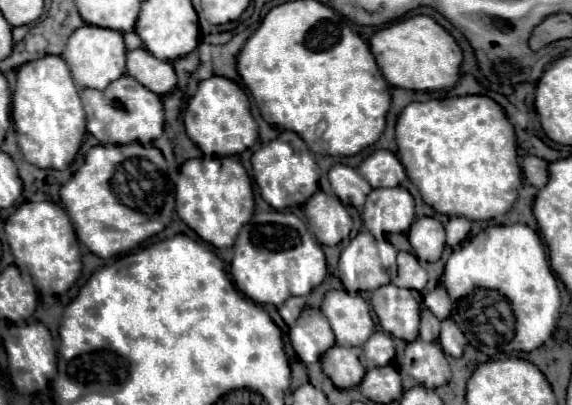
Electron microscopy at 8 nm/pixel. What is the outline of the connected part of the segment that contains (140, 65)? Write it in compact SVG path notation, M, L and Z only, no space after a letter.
M147 50L127 52L127 74L131 78L137 78L137 82L153 90L157 96L169 94L177 84L173 66L169 62L157 60Z

